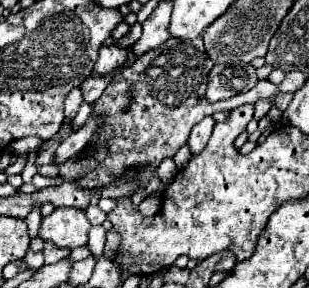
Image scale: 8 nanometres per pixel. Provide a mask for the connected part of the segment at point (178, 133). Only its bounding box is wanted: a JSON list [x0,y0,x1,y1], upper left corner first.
[75,37,293,187]

